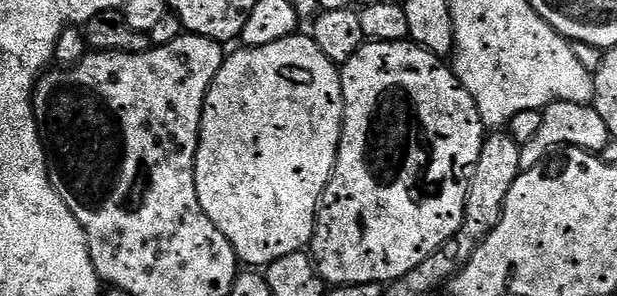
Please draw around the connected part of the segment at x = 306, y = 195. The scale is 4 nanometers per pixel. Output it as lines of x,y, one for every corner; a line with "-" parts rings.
294,35
279,39
279,43
267,43
267,47
254,49
238,48
238,53
230,52
219,67
219,75
207,91
207,99
201,116
201,134
197,144
195,159
195,191
199,191
199,204
207,211
207,219
223,231
231,243
238,262
245,267
264,267
283,259
283,255
300,253
313,240
313,228
317,225
317,214
321,208
321,197
325,193
329,180
333,177
333,168
337,162
337,152
341,142
341,124
345,118
345,100
341,90
341,75
338,66
319,49
312,36

